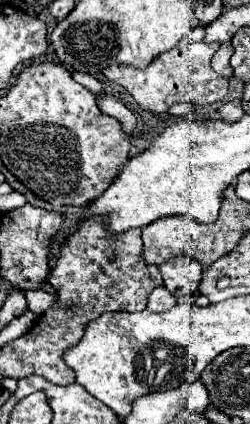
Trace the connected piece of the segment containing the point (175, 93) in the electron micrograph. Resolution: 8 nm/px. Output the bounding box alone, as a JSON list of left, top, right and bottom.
[102,39,228,113]

